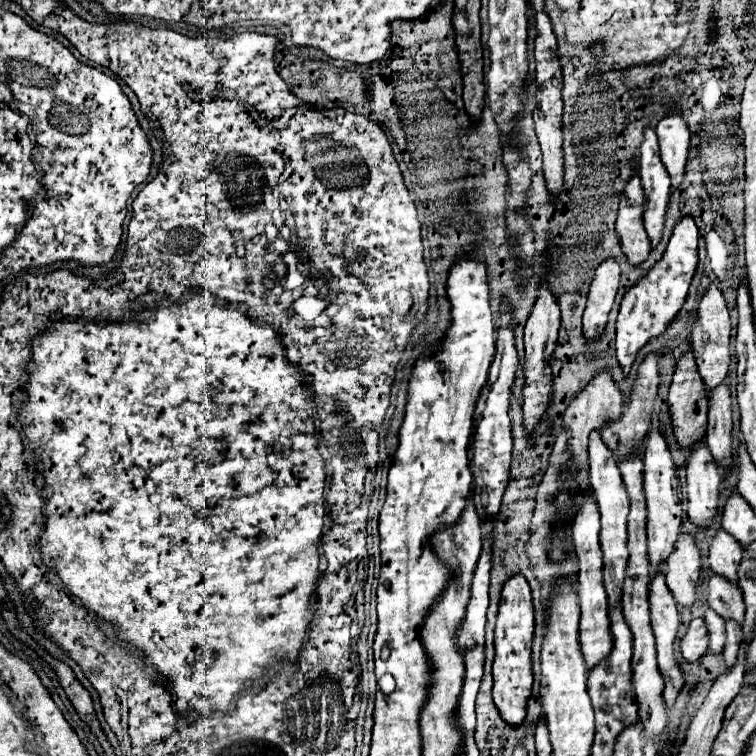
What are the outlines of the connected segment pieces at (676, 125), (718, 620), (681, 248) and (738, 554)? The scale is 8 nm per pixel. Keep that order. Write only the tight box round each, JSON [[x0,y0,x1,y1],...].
[[656,108,690,190],[706,610,726,654],[616,216,698,376],[710,528,742,586]]

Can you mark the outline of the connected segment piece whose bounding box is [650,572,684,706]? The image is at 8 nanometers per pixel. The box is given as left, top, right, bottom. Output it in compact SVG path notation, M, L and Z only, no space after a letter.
M662 572L654 576L650 586L650 616L652 616L656 646L658 646L658 666L666 682L664 700L668 706L674 706L676 694L684 688L684 676L674 656L674 642L680 626L680 616L678 616L676 600L666 588Z

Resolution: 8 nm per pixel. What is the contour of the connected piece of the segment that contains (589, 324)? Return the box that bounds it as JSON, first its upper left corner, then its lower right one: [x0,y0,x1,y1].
[582,258,620,340]

